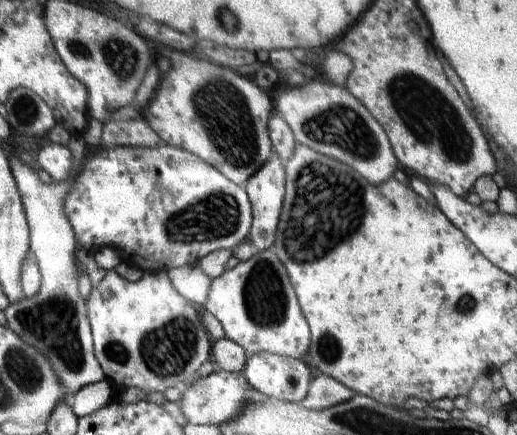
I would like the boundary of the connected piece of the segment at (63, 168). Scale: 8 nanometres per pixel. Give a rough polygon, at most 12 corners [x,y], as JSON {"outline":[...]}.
{"outline":[[45,145],[36,160],[54,182],[70,179],[67,146]]}

